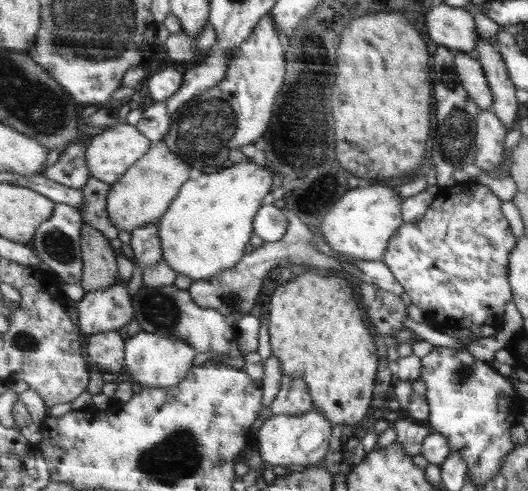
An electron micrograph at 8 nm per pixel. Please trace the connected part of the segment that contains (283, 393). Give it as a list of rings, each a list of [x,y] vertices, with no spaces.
[[[283,376],[279,392],[269,408],[271,408],[273,415],[293,414],[299,416],[299,414],[305,414],[307,410],[312,408],[312,399],[309,395],[307,382],[303,379]]]

